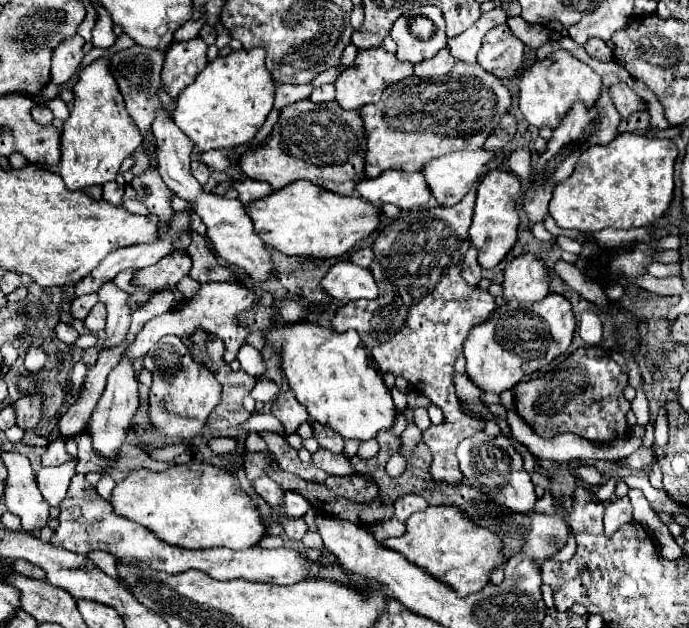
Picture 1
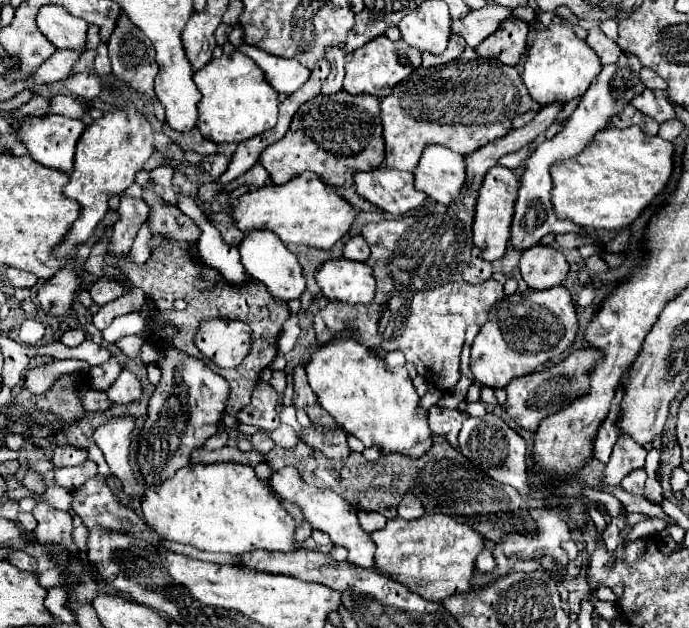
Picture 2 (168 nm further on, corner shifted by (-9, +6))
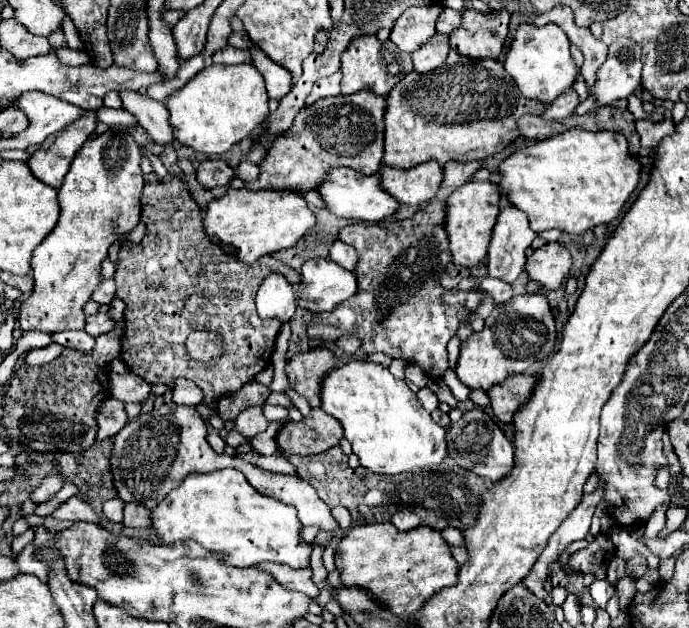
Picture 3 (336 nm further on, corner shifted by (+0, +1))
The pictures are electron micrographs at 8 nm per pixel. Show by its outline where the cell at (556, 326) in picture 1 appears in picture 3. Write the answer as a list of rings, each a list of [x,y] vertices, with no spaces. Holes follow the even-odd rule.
[[[540,292],[514,296],[512,300],[496,306],[490,312],[482,332],[474,332],[472,336],[468,336],[468,340],[462,342],[460,358],[458,358],[458,366],[456,366],[456,376],[472,390],[490,390],[492,386],[500,384],[508,376],[522,374],[528,368],[532,368],[532,364],[548,358],[554,352],[554,346],[556,346],[556,316],[548,304],[548,298]]]

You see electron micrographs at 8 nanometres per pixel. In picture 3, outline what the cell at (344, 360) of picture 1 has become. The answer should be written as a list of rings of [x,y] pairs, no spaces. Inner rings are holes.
[[[350,360],[340,368],[332,368],[322,378],[320,408],[342,424],[344,438],[352,444],[354,454],[360,458],[360,466],[372,472],[394,476],[418,468],[434,468],[446,456],[446,430],[436,422],[432,422],[430,414],[420,406],[416,394],[406,386],[406,380],[396,380],[388,372],[388,368],[380,364],[366,360]]]

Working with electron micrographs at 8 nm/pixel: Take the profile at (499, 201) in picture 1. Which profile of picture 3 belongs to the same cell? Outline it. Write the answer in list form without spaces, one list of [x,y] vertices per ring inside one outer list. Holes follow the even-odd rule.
[[[470,180],[448,198],[446,206],[446,230],[450,238],[450,252],[454,264],[472,268],[486,260],[492,238],[492,226],[500,212],[500,188],[490,180]]]

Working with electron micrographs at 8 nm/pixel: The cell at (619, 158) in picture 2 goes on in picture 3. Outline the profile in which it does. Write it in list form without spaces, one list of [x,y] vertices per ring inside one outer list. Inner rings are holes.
[[[568,130],[564,134],[522,148],[500,164],[500,190],[528,214],[532,230],[558,228],[566,234],[584,234],[594,226],[616,220],[628,196],[640,182],[640,160],[628,150],[620,132]]]

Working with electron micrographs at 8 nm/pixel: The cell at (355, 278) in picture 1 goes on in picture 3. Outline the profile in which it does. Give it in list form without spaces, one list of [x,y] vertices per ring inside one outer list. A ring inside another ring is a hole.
[[[316,258],[302,264],[298,306],[310,312],[328,312],[356,294],[356,278],[330,258]]]

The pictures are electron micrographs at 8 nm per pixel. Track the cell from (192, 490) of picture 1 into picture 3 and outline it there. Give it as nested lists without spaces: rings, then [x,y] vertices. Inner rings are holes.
[[[224,468],[208,474],[188,474],[150,514],[162,546],[180,540],[196,540],[208,552],[224,554],[230,566],[248,568],[258,562],[278,562],[290,568],[306,568],[310,564],[312,546],[300,536],[296,510],[280,500],[262,496],[242,472]]]

